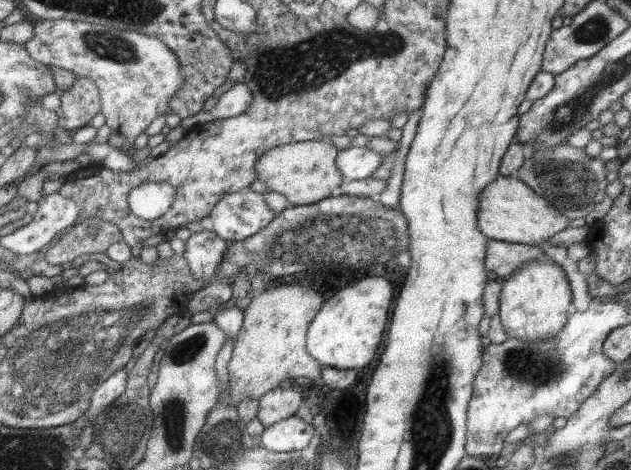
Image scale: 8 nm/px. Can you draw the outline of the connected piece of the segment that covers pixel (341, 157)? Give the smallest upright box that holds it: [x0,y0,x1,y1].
[334,146,382,181]

